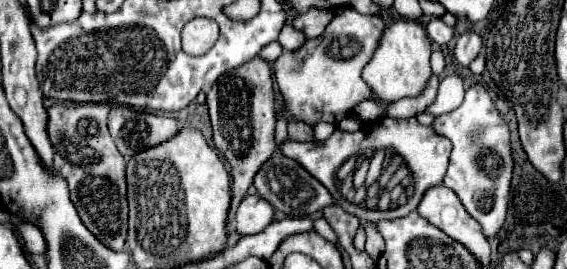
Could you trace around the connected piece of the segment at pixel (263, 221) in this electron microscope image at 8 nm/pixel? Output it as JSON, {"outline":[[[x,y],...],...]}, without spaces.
{"outline":[[[247,195],[235,217],[235,229],[241,235],[253,235],[263,231],[273,221],[273,207],[259,195]]]}

